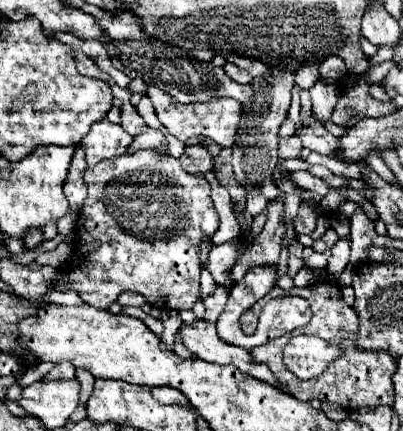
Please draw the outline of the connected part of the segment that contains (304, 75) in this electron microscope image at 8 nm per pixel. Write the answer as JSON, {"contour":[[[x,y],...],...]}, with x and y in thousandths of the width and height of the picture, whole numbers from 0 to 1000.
{"contour":[[[764,151],[734,165],[734,193],[749,206],[769,206],[789,188],[789,151]]]}

